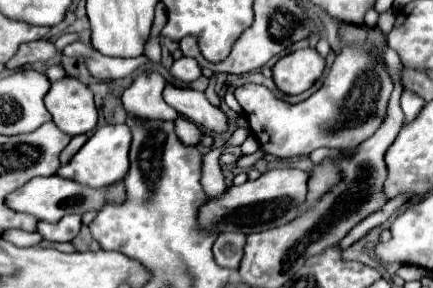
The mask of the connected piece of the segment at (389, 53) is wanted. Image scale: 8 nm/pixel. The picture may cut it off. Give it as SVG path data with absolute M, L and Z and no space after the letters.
M386 46L386 56L384 56L384 60L386 60L386 68L388 68L390 76L394 78L394 70L398 70L398 66L402 66L402 64L400 64L398 54L396 54L392 48L388 48L388 46Z

